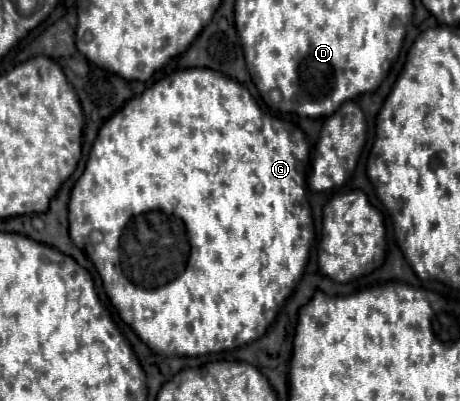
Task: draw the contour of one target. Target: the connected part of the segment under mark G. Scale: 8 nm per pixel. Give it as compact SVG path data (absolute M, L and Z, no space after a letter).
M204 67L182 69L156 81L142 95L130 99L100 127L98 137L88 155L86 169L70 193L68 203L70 237L80 249L86 251L86 255L96 265L104 281L104 289L112 305L120 311L122 321L128 323L152 351L166 357L168 355L196 357L236 349L250 341L256 341L266 333L268 325L274 321L278 309L292 293L306 265L314 229L310 205L306 201L306 175L302 171L302 167L308 165L308 161L310 161L310 147L306 143L306 135L302 133L302 129L292 127L290 123L284 123L280 117L262 111L256 99L248 93L248 89L240 85L236 79Z

